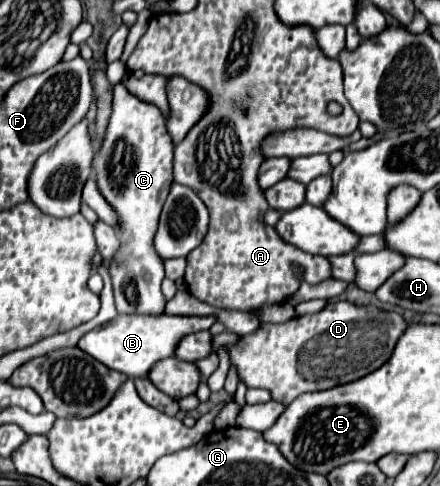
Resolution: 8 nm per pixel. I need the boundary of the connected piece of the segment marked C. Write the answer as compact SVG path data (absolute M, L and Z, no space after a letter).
M114 84L114 108L102 148L94 156L94 170L100 192L116 208L120 216L120 252L110 264L114 298L118 314L158 316L166 310L166 298L160 290L164 278L164 262L156 254L152 238L158 228L162 204L172 188L172 156L174 144L168 136L166 120L158 106L130 94L124 84Z

